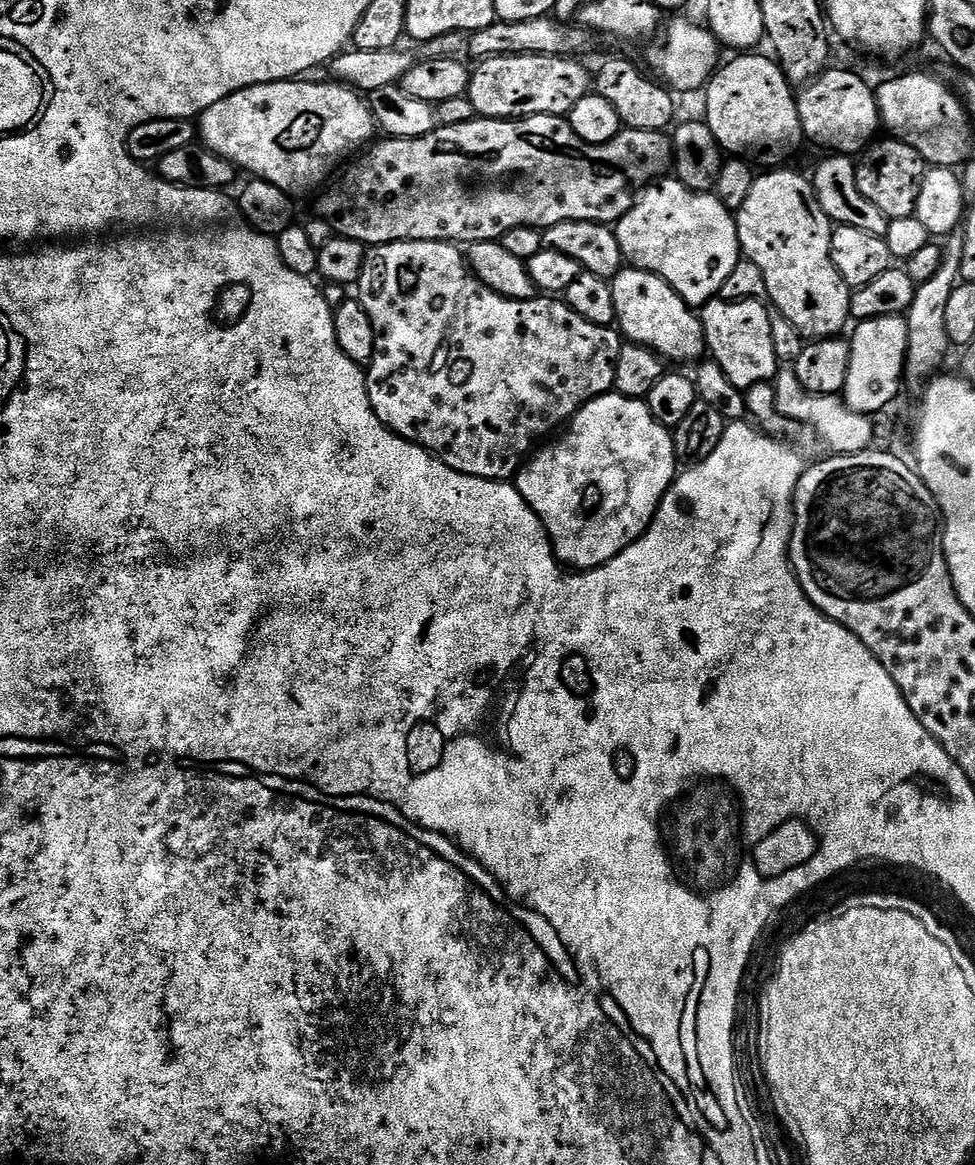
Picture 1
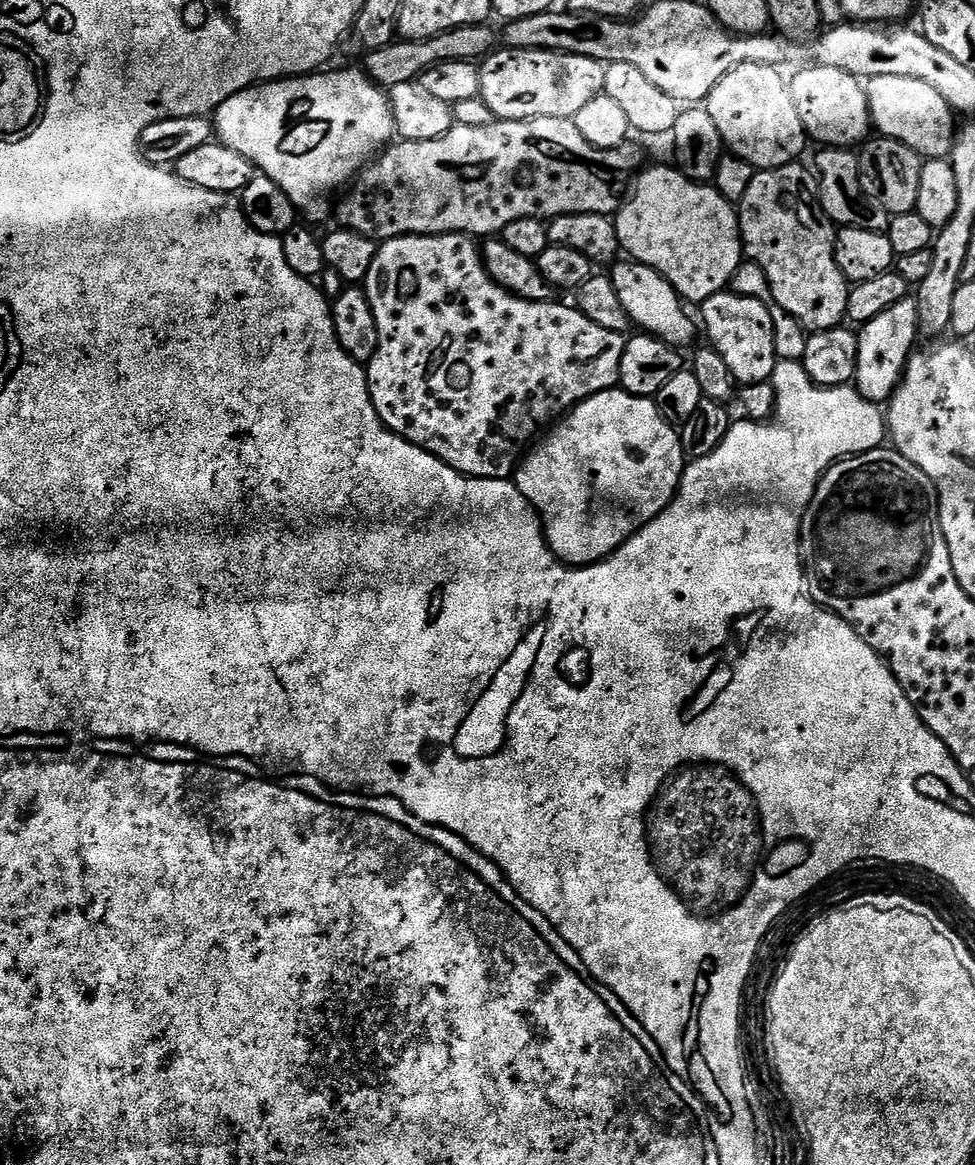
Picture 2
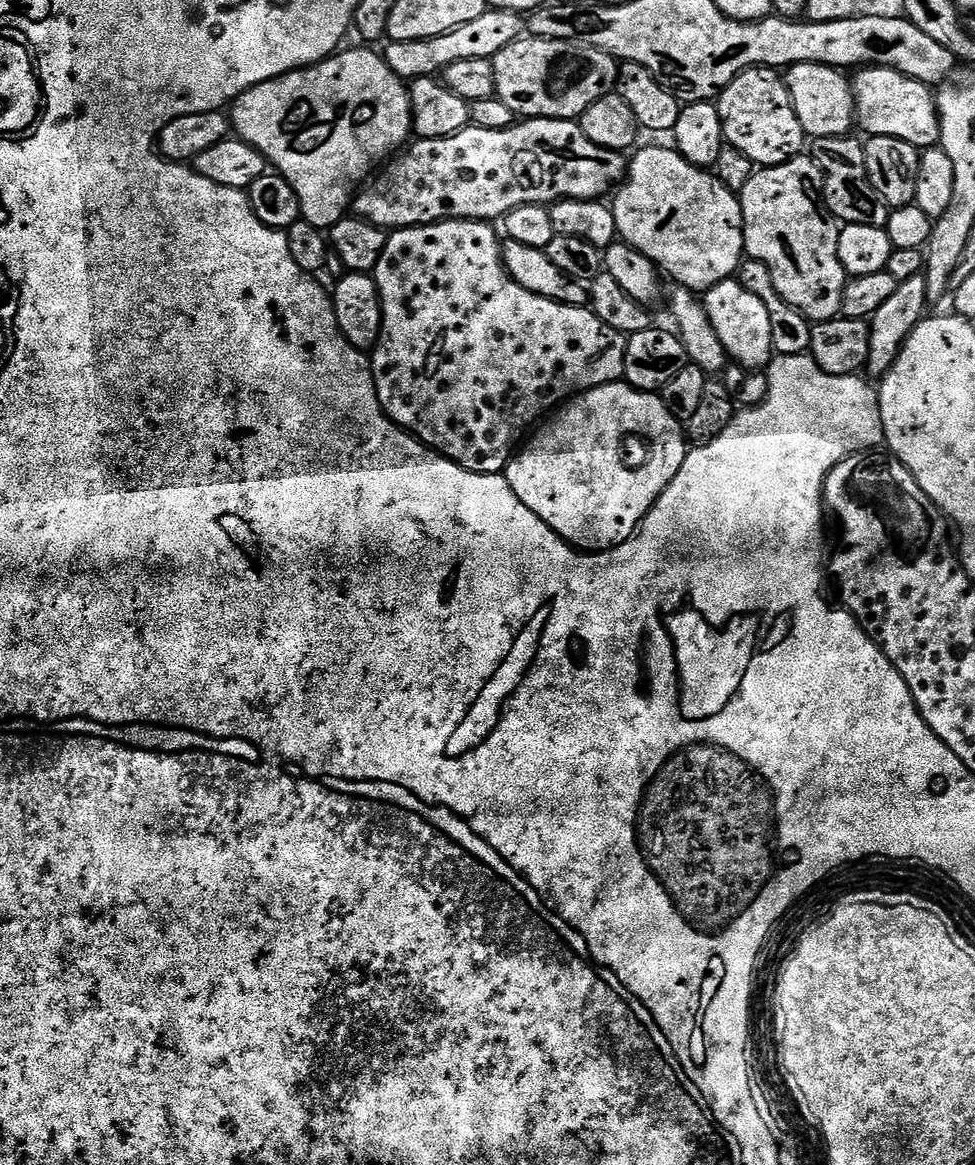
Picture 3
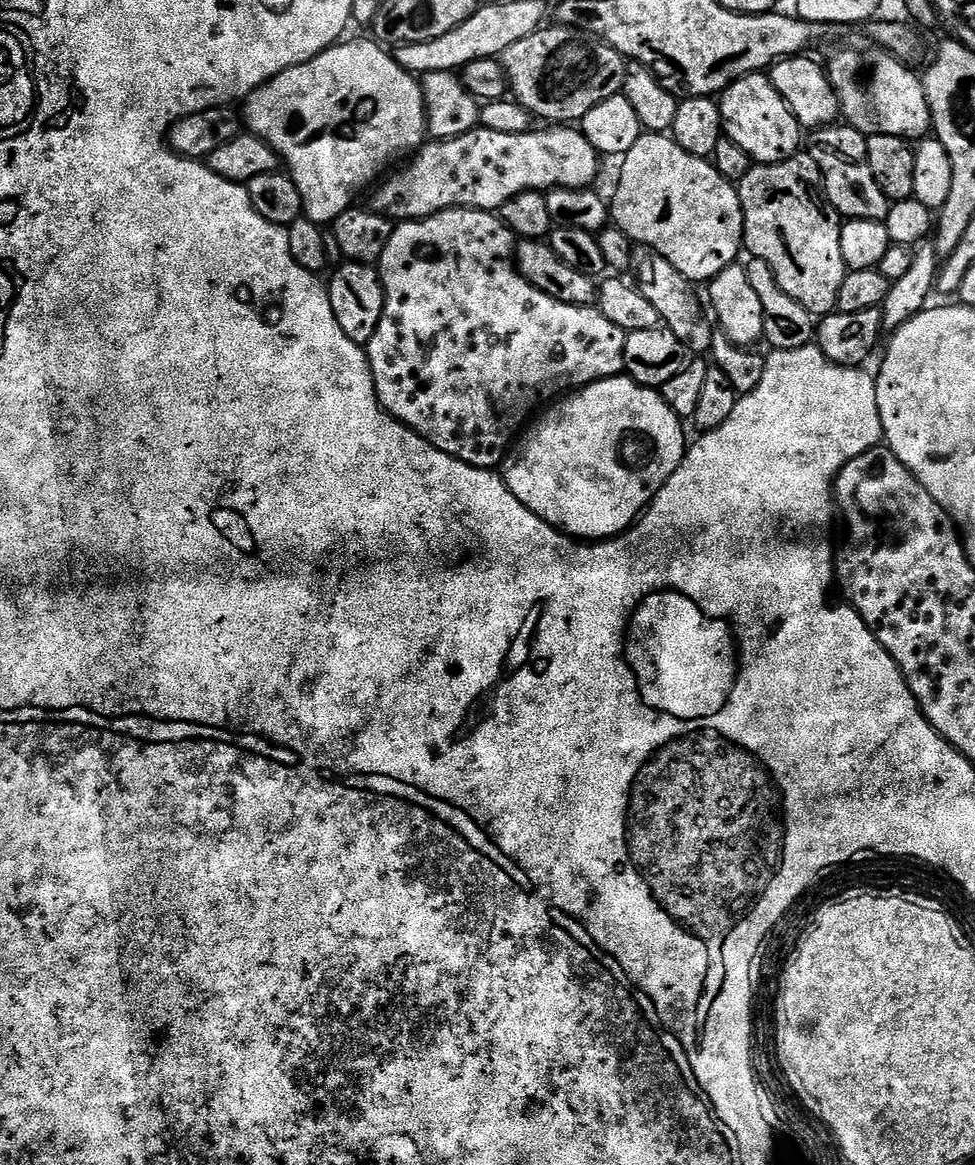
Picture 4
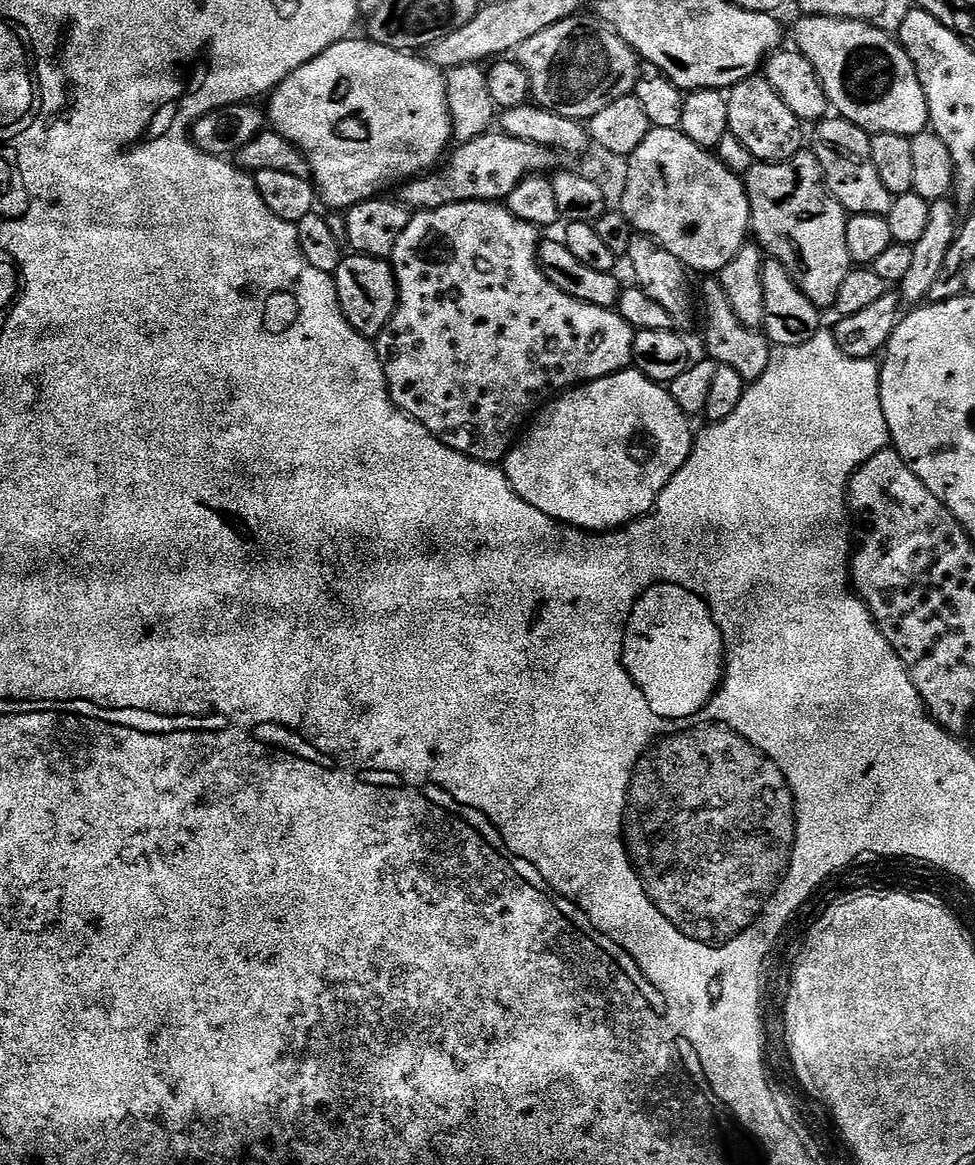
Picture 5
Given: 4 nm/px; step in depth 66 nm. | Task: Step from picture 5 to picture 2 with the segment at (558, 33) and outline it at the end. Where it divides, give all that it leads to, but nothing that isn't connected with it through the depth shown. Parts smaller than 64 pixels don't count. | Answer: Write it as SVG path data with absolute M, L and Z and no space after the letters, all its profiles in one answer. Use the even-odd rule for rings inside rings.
M501 47L479 65L480 100L490 106L496 120L530 118L573 119L590 98L604 91L606 65L603 60L569 52L547 52L545 48Z

